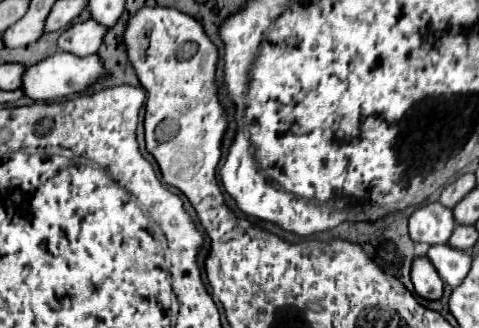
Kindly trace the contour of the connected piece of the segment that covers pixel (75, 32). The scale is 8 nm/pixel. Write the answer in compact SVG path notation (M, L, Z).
M87 20L81 24L73 24L67 32L59 36L59 48L77 56L95 54L105 38L107 26L99 24L97 20Z

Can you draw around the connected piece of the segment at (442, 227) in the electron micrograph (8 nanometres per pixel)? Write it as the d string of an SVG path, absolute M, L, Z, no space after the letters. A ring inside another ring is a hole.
M427 202L411 214L409 236L415 242L443 244L453 234L455 224L457 222L455 222L451 208L447 208L439 202Z

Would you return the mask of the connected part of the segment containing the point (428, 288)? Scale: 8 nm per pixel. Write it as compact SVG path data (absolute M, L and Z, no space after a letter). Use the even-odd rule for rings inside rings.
M417 256L413 260L413 268L411 268L411 280L415 286L415 292L423 298L429 300L437 300L443 294L443 282L435 270L433 264L429 264L429 256Z

